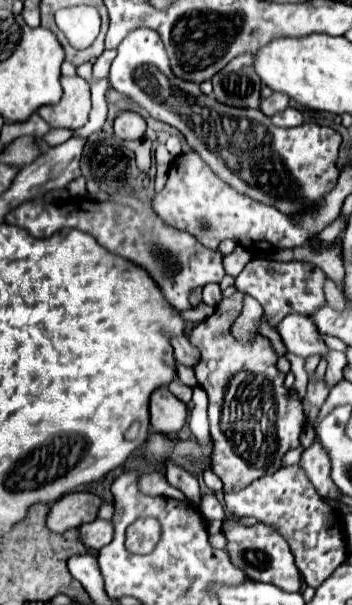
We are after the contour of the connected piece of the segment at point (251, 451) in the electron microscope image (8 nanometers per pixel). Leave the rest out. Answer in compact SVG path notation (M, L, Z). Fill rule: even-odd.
M236 292L224 298L214 314L192 328L188 336L200 350L200 362L194 366L194 372L210 400L208 418L214 440L212 470L224 480L224 492L244 488L244 482L250 484L266 474L264 468L254 466L282 466L282 456L300 446L300 432L304 428L302 406L288 398L284 388L286 374L276 368L278 354L272 350L270 340L258 336L256 342L238 342L232 336L232 324L240 312L242 294ZM234 402L238 402L238 412L234 410Z

